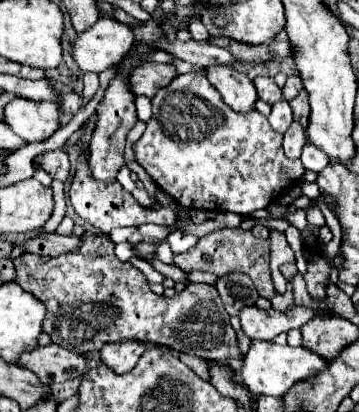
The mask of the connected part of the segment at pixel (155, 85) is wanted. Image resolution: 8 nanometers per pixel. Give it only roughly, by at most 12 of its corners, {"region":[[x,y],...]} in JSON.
{"region":[[141,63],[127,75],[133,95],[153,95],[175,77],[167,63]]}

